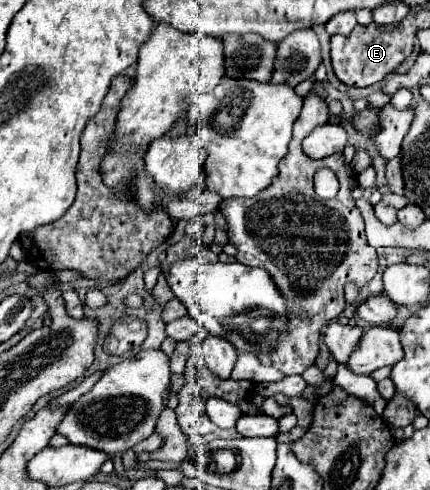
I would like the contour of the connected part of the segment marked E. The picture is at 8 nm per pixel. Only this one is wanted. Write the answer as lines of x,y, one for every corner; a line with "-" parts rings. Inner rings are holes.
377,24
355,26
349,36
341,36
341,34
331,36
333,72
347,86
371,86
375,82
383,80
389,72
393,72
411,54
411,50
413,50
413,38
409,34
401,34
401,30
397,26
377,26

